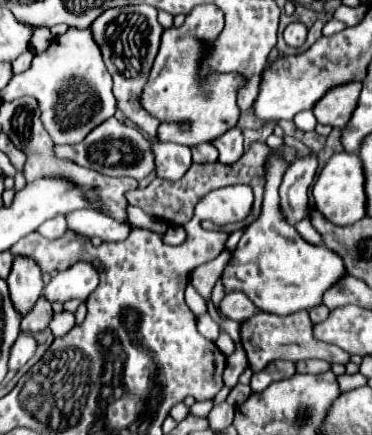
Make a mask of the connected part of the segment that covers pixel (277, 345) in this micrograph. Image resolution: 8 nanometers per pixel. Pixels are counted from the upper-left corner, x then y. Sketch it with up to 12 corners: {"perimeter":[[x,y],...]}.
{"perimeter":[[306,310],[290,318],[260,312],[244,320],[242,346],[252,372],[272,360],[350,354],[316,340]]}

